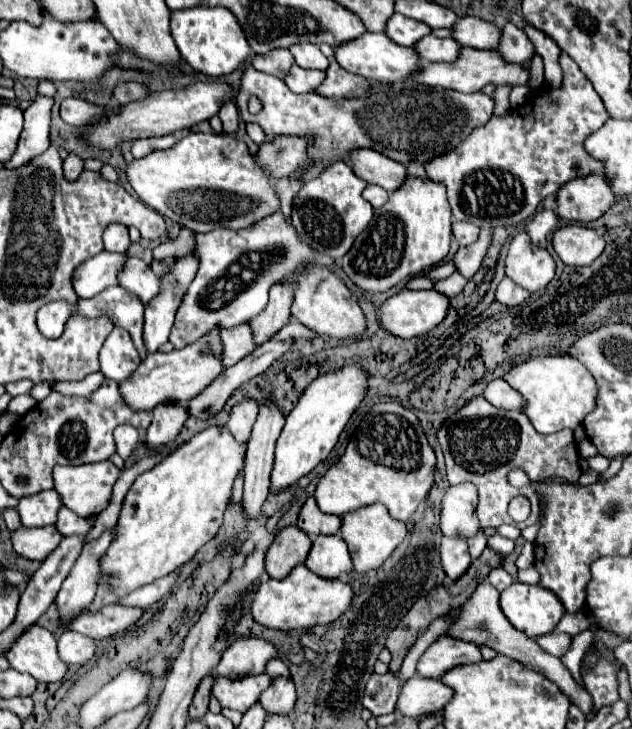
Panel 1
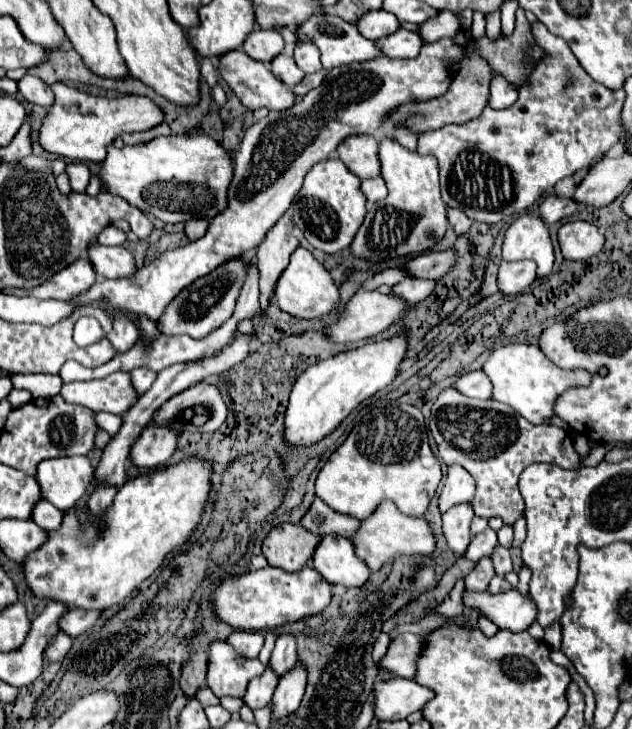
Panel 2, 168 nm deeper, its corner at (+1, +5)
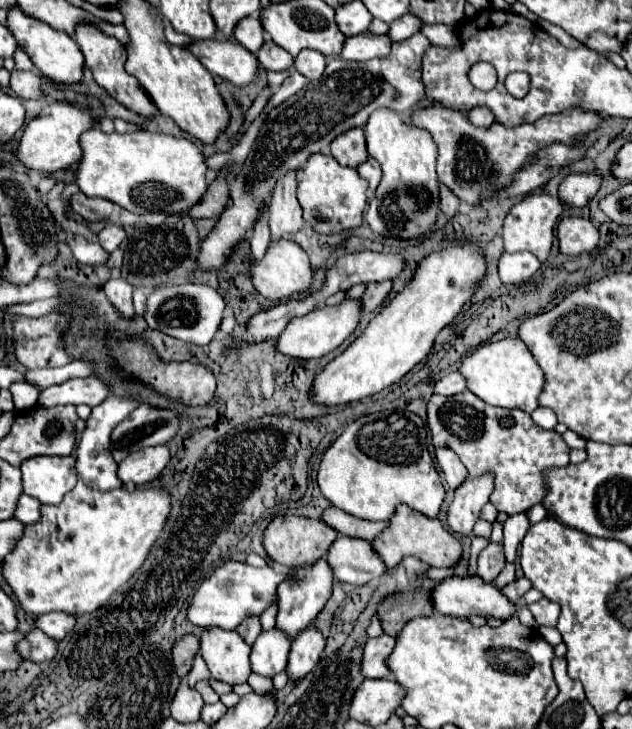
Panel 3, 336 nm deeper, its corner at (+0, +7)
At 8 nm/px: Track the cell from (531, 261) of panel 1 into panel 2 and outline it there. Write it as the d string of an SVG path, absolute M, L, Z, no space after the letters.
M520 215L506 231L502 243L504 261L524 261L530 259L538 265L536 275L548 277L554 265L552 241L548 227L538 215Z

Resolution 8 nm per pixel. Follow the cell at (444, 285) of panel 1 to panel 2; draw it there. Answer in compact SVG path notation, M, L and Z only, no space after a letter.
M406 279L398 285L394 285L394 291L392 293L400 293L406 301L410 303L420 303L424 301L426 297L432 295L432 291L436 289L436 281L434 279Z

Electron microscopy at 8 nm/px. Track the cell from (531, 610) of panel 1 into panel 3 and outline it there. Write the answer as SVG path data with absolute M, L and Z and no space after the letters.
M479 575L473 577L451 577L445 579L441 583L437 583L431 589L431 601L433 601L433 609L443 613L443 615L451 615L451 617L469 617L469 615L481 615L485 619L509 619L515 615L515 605L493 585L493 583L483 583Z

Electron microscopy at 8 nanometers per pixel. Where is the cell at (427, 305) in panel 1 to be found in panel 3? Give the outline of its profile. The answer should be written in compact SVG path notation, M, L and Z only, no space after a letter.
M343 301L333 307L319 307L313 313L303 317L293 317L281 335L275 337L275 349L293 359L317 359L333 351L347 339L361 319L361 303L359 301Z

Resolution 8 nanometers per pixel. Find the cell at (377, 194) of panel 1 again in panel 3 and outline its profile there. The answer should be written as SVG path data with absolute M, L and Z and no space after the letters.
M367 157L367 161L363 161L359 167L357 167L357 173L367 179L369 184L369 193L375 193L379 181L381 181L381 169L377 165L377 161L373 157Z

